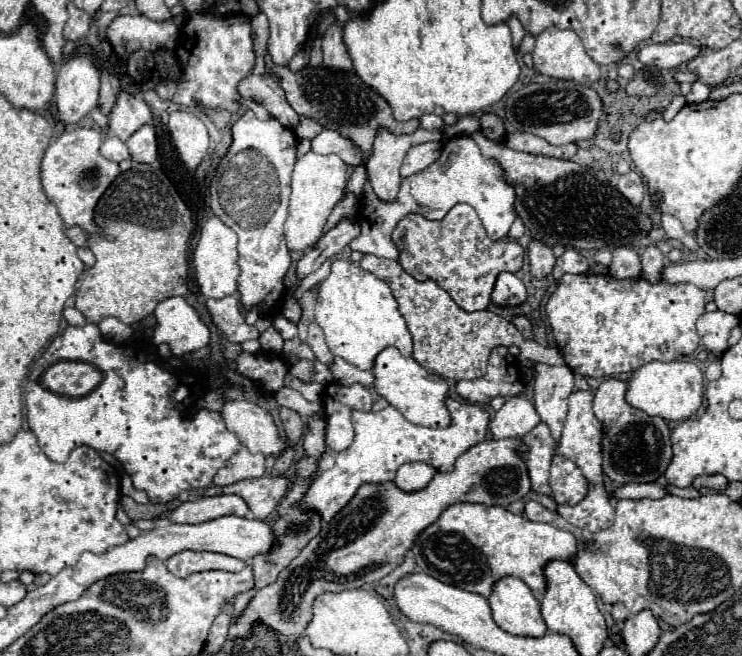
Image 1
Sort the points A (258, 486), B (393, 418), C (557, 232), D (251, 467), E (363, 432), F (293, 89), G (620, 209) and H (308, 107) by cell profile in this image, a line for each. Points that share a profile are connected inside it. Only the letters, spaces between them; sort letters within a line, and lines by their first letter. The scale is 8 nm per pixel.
A
B E
C G
D
F H

